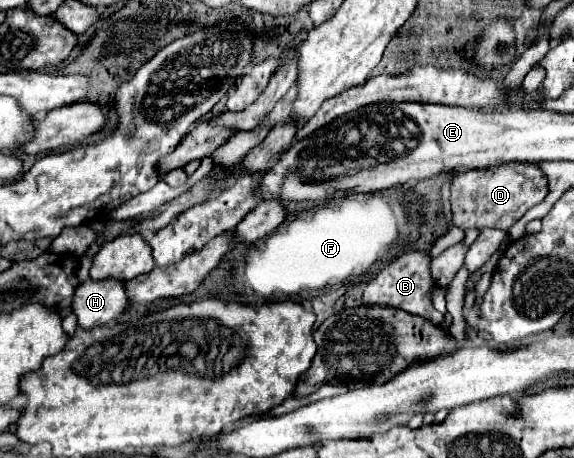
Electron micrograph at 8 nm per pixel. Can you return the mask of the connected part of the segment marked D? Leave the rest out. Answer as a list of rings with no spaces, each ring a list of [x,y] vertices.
[[[507,164],[499,168],[475,168],[459,172],[451,182],[453,226],[509,230],[529,208],[547,196],[547,178],[535,164]]]

